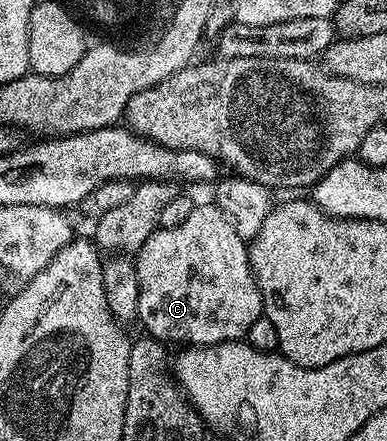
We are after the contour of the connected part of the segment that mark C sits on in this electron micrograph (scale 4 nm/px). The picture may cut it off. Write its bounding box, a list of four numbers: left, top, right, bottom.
[134,202,264,347]

